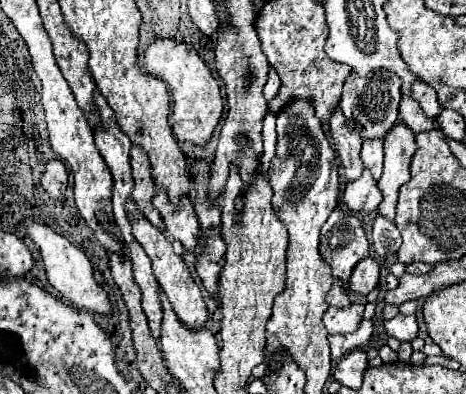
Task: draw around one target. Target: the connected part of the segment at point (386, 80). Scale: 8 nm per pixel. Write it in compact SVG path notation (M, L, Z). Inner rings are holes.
M354 69L350 71L346 83L344 83L344 91L342 91L342 99L340 99L340 109L346 115L346 119L354 119L358 123L362 123L364 131L362 137L366 139L382 139L386 135L388 129L392 129L392 125L398 119L398 105L402 99L400 93L400 83L402 79L396 73L390 73L388 69L374 69L374 73L368 73L366 77L358 77L358 73L354 73Z

